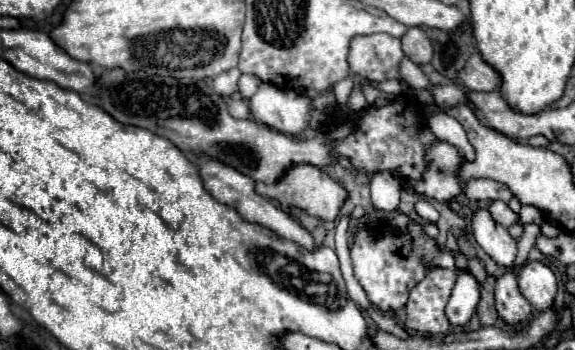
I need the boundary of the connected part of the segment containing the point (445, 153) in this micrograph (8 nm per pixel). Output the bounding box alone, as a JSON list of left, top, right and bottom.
[414,140,462,202]

